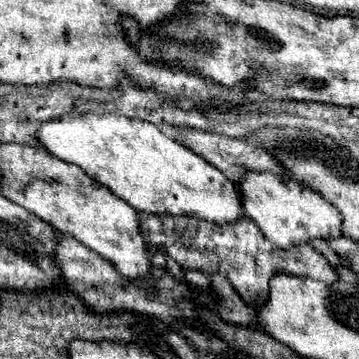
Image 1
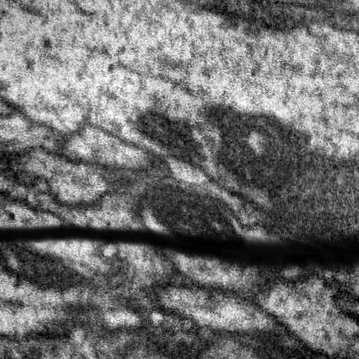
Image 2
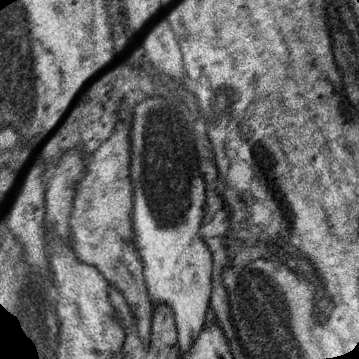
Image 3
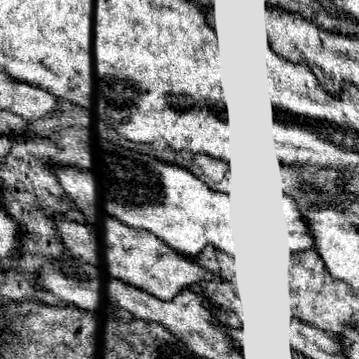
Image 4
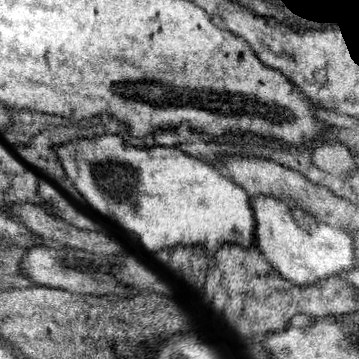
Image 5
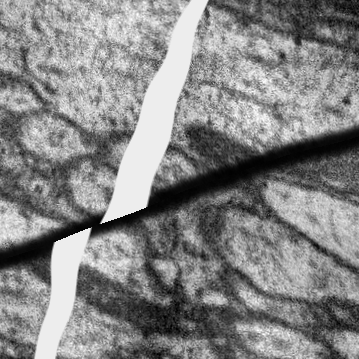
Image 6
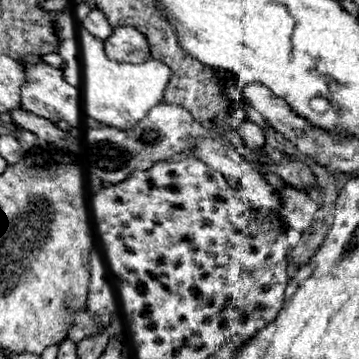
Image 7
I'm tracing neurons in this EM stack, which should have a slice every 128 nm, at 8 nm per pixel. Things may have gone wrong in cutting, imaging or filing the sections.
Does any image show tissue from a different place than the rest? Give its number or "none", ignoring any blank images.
7

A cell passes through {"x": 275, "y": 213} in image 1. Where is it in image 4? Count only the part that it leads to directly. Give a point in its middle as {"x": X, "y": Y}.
{"x": 358, "y": 251}

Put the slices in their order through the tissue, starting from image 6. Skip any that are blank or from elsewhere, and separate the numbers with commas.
6, 2, 3, 4, 5, 1

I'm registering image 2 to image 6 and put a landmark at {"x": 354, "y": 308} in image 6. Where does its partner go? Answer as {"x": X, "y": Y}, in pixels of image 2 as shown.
{"x": 338, "y": 279}

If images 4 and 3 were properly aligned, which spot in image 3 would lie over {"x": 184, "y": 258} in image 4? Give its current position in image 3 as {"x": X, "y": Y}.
{"x": 126, "y": 251}

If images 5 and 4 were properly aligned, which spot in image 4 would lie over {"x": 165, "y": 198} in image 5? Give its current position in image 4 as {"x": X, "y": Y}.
{"x": 143, "y": 193}

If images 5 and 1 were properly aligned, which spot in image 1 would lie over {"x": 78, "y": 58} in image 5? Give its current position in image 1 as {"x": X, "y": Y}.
{"x": 94, "y": 43}

